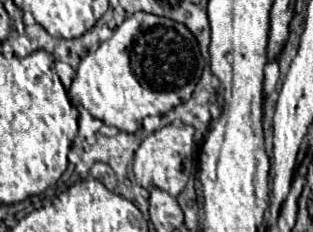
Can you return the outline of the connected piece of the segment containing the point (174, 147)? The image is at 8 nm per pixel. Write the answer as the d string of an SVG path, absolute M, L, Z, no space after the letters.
M168 124L152 132L150 136L146 136L134 156L136 182L144 188L156 186L168 192L170 196L178 196L186 186L186 180L192 170L192 136L194 136L194 128L186 124L180 124L180 126Z

